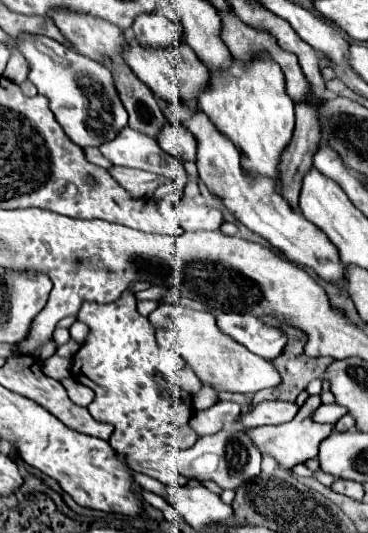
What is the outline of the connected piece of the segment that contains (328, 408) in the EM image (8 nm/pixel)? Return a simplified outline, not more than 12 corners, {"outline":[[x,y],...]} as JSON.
{"outline":[[321,405],[313,419],[335,423],[347,413],[339,405]]}

